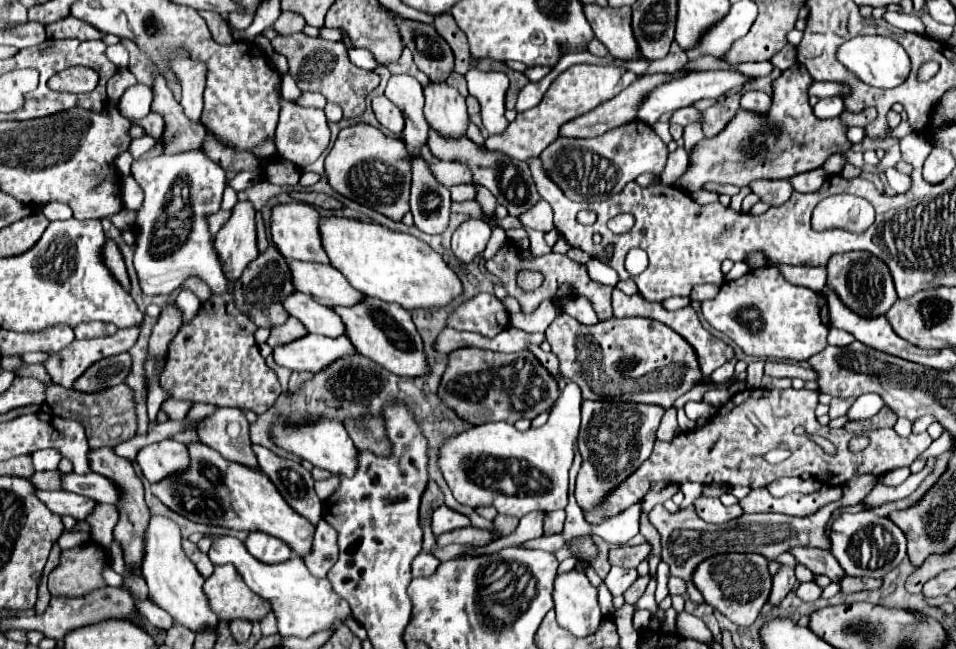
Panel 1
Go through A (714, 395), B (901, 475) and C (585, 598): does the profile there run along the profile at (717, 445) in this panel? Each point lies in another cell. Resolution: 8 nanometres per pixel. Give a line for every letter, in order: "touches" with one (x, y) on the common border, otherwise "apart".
A: touches (725, 403)
B: touches (893, 470)
C: apart

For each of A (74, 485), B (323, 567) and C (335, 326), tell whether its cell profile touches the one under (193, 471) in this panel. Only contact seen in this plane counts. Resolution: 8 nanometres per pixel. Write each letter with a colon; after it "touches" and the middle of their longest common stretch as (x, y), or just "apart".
A: apart
B: touches (311, 542)
C: apart

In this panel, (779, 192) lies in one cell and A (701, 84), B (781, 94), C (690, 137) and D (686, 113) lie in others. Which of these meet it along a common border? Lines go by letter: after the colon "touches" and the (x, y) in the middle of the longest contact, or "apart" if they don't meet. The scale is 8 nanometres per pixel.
A: apart
B: touches (768, 179)
C: apart
D: apart

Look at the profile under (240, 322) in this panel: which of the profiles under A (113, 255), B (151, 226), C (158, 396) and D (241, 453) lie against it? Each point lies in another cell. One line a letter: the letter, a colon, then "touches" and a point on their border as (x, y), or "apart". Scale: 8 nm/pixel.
A: apart
B: touches (222, 294)
C: touches (163, 387)
D: touches (232, 407)

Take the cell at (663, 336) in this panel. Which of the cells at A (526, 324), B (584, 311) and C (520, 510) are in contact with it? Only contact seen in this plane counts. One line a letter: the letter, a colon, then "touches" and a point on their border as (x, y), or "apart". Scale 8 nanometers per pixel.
A: touches (551, 322)
B: touches (578, 320)
C: touches (579, 388)

